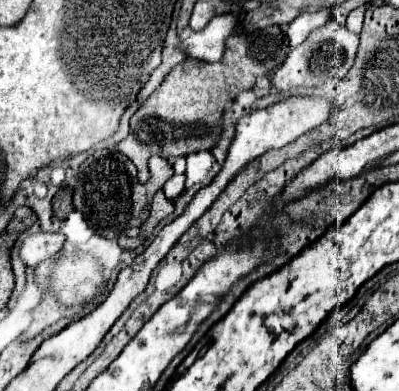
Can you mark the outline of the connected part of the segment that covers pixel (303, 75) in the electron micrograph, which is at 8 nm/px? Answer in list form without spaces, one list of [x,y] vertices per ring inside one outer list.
[[[330,19],[324,27],[312,31],[306,43],[302,43],[300,47],[292,49],[286,55],[284,63],[274,69],[272,83],[278,91],[288,91],[294,87],[316,87],[332,77],[344,77],[354,65],[354,59],[358,55],[358,45],[360,45],[358,33],[352,33],[346,25],[340,25],[334,19]]]

